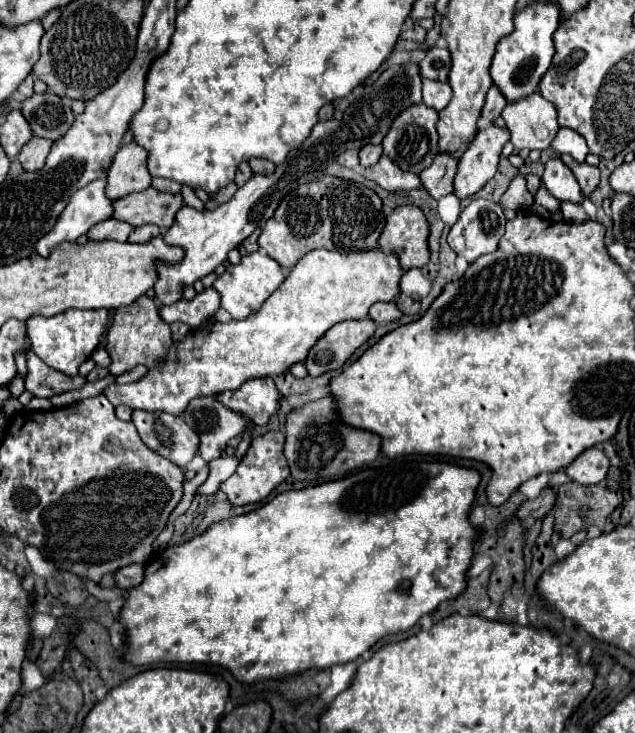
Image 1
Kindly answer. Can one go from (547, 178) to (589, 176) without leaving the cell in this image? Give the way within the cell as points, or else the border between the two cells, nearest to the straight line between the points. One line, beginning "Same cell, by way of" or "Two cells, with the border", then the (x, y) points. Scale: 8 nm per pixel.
Two cells, with the border (559, 157), (576, 176), (576, 181), (580, 184), (585, 198)

